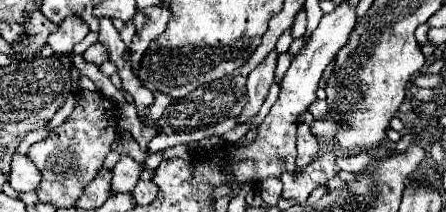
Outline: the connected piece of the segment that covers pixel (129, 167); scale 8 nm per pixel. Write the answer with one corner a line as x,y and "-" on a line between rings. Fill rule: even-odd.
123,155
111,171
111,175
113,175
111,195
129,193
137,185
141,171
143,171
143,163
135,163
129,155

